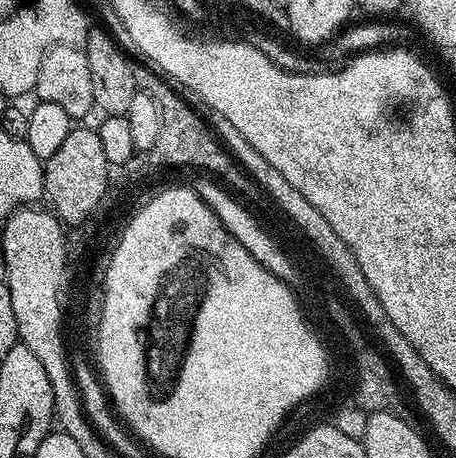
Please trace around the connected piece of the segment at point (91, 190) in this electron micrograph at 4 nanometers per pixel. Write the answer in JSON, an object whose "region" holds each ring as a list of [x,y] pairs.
{"region":[[[75,126],[68,133],[67,139],[60,144],[60,149],[45,160],[42,176],[44,177],[44,195],[54,215],[63,224],[79,225],[85,222],[100,205],[100,199],[112,183],[112,165],[104,157],[104,148],[97,130],[93,126]]]}

